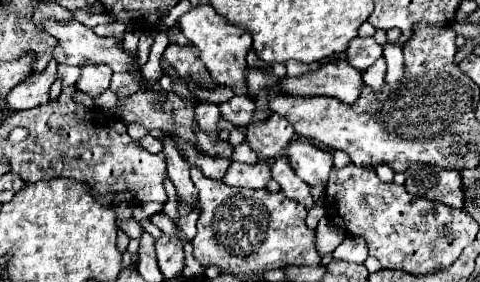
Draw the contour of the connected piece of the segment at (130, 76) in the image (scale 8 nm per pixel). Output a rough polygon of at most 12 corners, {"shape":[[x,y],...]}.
{"shape":[[46,22],[60,64],[112,68],[118,98],[140,90],[138,56],[92,28]]}

